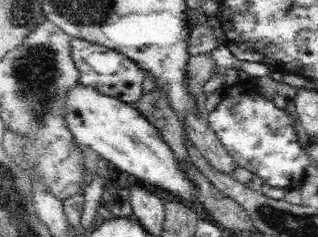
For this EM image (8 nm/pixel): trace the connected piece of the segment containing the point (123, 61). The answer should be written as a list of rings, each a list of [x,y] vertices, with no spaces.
[[[72,36],[69,39],[71,39],[71,57],[79,71],[81,84],[96,88],[107,96],[114,96],[130,104],[137,102],[143,96],[142,84],[145,73],[134,60],[102,44],[93,44],[87,40],[72,38]]]

